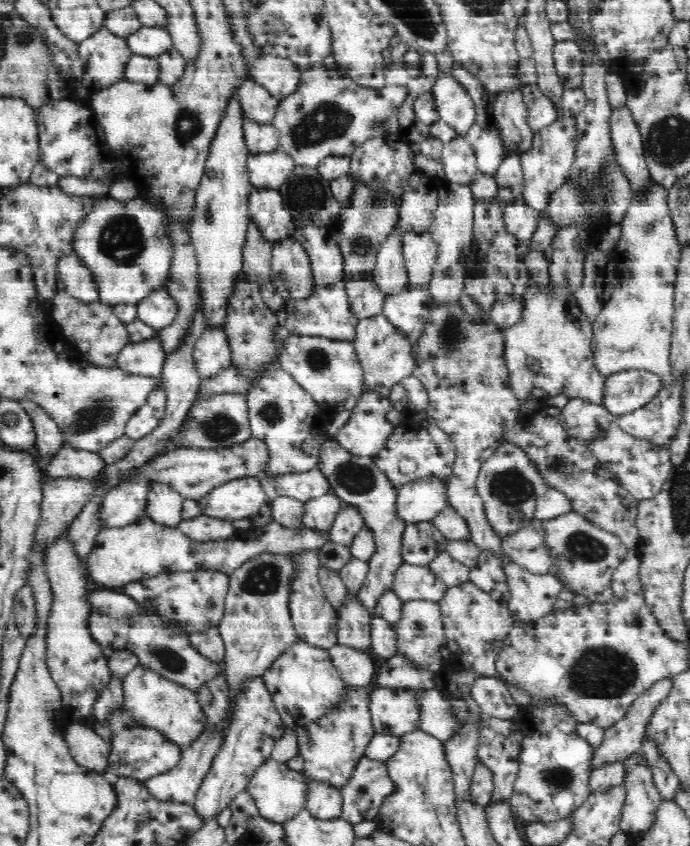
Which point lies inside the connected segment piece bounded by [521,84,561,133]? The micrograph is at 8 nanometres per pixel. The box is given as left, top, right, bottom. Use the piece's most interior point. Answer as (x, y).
(541, 112)

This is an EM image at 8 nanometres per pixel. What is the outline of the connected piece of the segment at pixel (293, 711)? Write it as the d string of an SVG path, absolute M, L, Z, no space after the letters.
M298 640L280 654L262 676L276 710L287 724L302 730L322 715L329 713L345 696L348 685L338 675L327 649L316 648Z

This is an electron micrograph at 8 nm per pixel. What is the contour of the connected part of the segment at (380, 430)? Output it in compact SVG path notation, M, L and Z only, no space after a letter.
M364 390L350 418L335 435L339 446L354 456L377 455L395 429L386 418L392 409L389 397L379 396L375 390Z

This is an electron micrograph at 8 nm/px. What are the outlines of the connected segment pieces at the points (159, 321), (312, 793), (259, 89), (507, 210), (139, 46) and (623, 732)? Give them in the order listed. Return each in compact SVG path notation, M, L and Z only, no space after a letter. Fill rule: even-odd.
M165 288L155 290L137 304L137 319L156 330L166 329L177 312L177 304Z
M307 781L305 809L320 820L340 819L343 812L341 790L325 782Z
M247 79L237 92L242 113L246 119L258 123L272 123L280 100L266 91L260 84Z
M523 201L505 205L503 209L504 226L509 230L509 233L521 241L530 241L537 228L539 211L530 208Z
M142 25L134 34L126 38L133 54L158 57L173 48L173 40L167 29Z
M666 677L658 682L655 682L649 689L646 689L628 709L626 716L614 723L609 729L605 729L605 737L602 744L594 751L591 759L591 770L600 766L606 766L610 762L616 760L626 760L630 754L634 754L641 749L643 741L645 740L645 728L647 722L654 712L654 709L665 699L669 690L672 690L673 678Z

